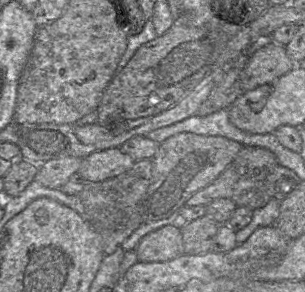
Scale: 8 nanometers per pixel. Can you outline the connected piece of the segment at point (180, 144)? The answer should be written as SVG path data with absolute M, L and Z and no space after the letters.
M191 132L178 133L160 143L151 159L151 182L139 203L141 222L166 219L179 211L192 195L212 183L225 170L242 147L241 143L225 137Z

